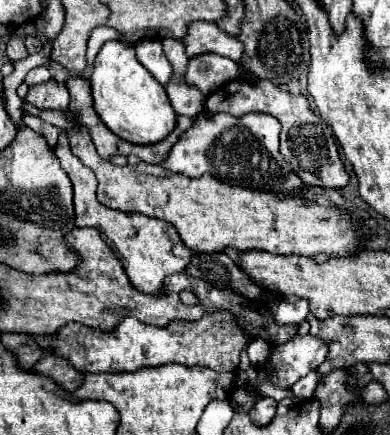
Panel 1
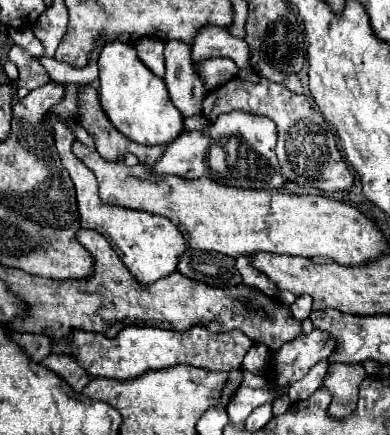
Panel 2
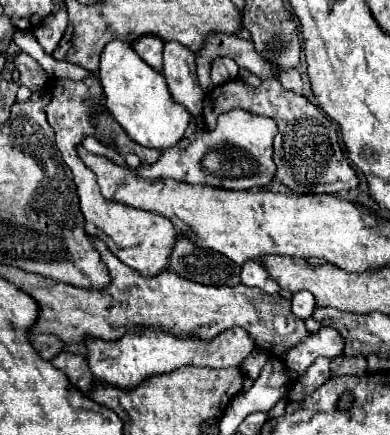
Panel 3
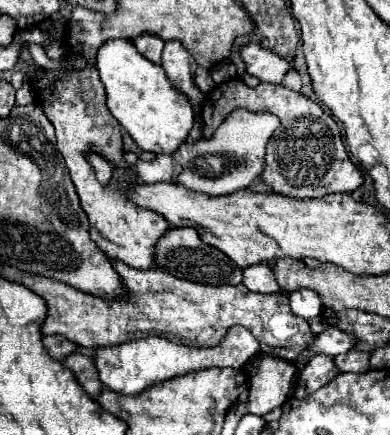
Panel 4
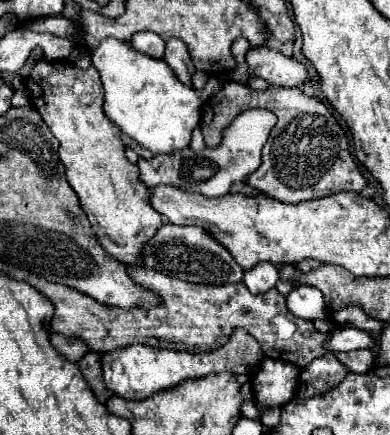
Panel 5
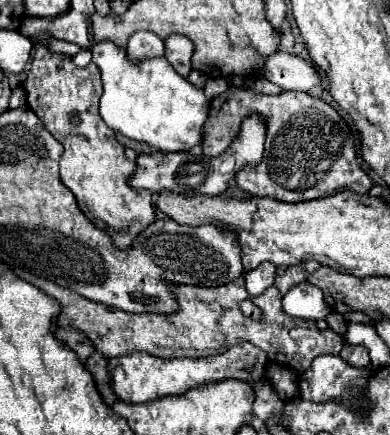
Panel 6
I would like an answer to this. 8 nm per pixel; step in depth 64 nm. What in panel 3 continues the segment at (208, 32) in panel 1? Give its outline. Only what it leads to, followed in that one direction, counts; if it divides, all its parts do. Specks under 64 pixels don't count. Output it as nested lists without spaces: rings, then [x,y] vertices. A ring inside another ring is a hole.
[[[212,34],[208,38],[206,46],[202,48],[202,52],[198,52],[198,58],[196,58],[198,84],[200,84],[200,88],[204,92],[208,92],[212,88],[210,64],[212,64],[212,60],[216,56],[228,56],[228,58],[236,60],[236,64],[240,68],[250,70],[260,80],[278,78],[278,68],[272,62],[268,62],[266,58],[262,58],[254,50],[254,42],[252,40],[240,40],[238,36],[228,36],[228,34]]]

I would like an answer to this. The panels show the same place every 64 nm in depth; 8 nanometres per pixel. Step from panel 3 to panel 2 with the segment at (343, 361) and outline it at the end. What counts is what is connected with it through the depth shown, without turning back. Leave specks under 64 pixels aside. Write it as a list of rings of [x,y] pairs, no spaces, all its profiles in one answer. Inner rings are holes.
[[[332,364],[328,368],[328,376],[324,378],[324,386],[332,392],[332,404],[328,408],[330,416],[344,418],[354,412],[358,400],[358,386],[364,380],[366,372],[362,364]]]

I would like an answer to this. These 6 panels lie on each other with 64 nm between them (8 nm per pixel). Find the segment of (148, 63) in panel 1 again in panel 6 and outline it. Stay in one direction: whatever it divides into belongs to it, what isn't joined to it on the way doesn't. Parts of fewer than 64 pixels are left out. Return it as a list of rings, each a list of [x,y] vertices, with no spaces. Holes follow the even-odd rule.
[[[136,32],[130,36],[126,52],[128,52],[128,60],[136,64],[146,58],[164,56],[164,42],[152,32]]]

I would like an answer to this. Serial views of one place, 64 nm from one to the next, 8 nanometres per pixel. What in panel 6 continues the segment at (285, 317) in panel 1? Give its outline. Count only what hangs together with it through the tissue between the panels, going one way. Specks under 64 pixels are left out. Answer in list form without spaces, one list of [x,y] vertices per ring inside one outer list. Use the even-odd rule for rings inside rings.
[[[300,282],[292,286],[282,298],[282,308],[288,316],[304,320],[322,320],[330,314],[322,290],[310,282]]]

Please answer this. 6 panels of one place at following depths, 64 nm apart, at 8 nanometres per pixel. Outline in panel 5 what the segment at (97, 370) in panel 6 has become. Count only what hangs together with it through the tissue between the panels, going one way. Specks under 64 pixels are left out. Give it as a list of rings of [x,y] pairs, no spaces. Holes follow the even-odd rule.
[[[88,352],[88,354],[78,362],[78,366],[80,366],[82,376],[86,378],[86,382],[92,386],[96,398],[98,398],[102,404],[106,404],[106,402],[112,398],[112,394],[108,392],[108,388],[106,388],[106,384],[104,384],[104,378],[102,378],[100,354]]]

